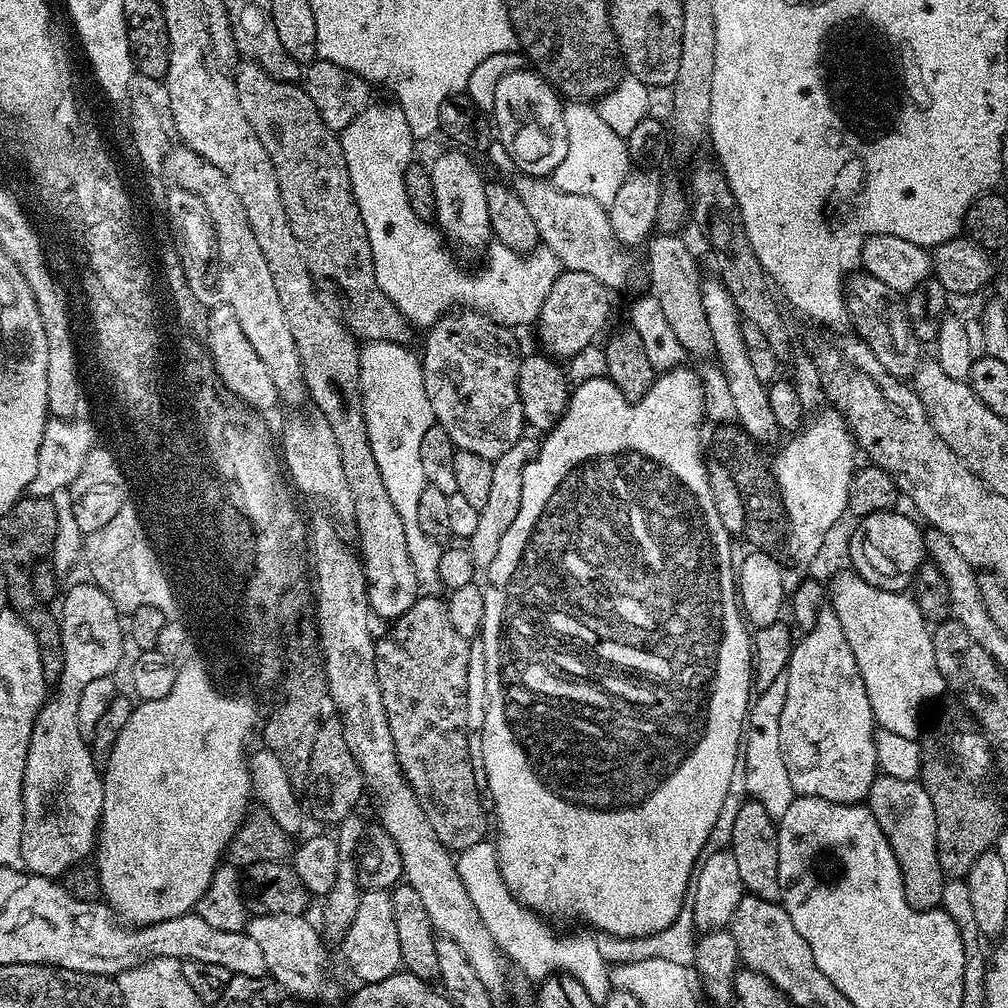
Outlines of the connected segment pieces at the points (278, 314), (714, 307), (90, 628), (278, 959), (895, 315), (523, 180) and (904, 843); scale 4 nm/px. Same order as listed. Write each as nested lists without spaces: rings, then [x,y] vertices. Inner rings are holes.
[[[169,147],[163,171],[168,172],[175,187],[197,195],[206,206],[217,244],[214,260],[218,265],[215,287],[220,290],[219,303],[234,310],[234,318],[238,318],[242,334],[246,334],[250,346],[254,346],[258,358],[262,358],[266,371],[270,373],[277,397],[288,404],[305,399],[304,371],[298,354],[298,342],[294,342],[294,333],[286,322],[286,310],[282,310],[282,301],[274,286],[274,274],[270,274],[270,266],[266,266],[266,254],[262,254],[262,246],[258,246],[258,238],[254,238],[250,218],[246,218],[246,206],[242,206],[242,198],[234,194],[234,186],[230,186],[226,174],[222,174],[218,166],[206,162],[206,158],[189,148]]]
[[[710,276],[701,281],[702,306],[705,307],[707,321],[710,322],[710,334],[714,338],[714,356],[718,366],[726,374],[726,386],[734,401],[735,421],[739,427],[751,434],[752,439],[761,446],[772,444],[782,436],[778,422],[774,422],[774,413],[770,410],[768,384],[754,374],[750,366],[750,356],[746,354],[746,344],[742,338],[744,324],[742,317],[734,306],[733,299],[721,281]]]
[[[93,582],[76,584],[65,591],[62,596],[64,605],[58,608],[60,633],[62,634],[62,662],[64,669],[60,681],[54,685],[56,692],[45,699],[40,707],[38,718],[32,727],[30,746],[26,754],[26,770],[24,771],[24,835],[26,843],[22,846],[22,864],[31,875],[49,878],[63,877],[73,866],[87,861],[93,855],[102,814],[102,798],[104,797],[104,781],[101,769],[94,766],[94,758],[89,741],[82,738],[78,730],[78,698],[82,690],[94,678],[112,676],[124,656],[124,640],[126,644],[126,628],[120,619],[110,594]]]
[[[307,915],[252,916],[249,919],[246,931],[250,934],[250,938],[254,938],[254,943],[262,949],[262,954],[266,957],[267,975],[275,980],[289,997],[301,1002],[332,1000],[336,996],[336,984],[328,977],[328,956],[324,953],[326,944],[318,931],[317,925],[315,928],[308,919]]]
[[[853,273],[845,285],[845,313],[849,323],[852,322],[851,331],[860,337],[863,344],[870,346],[870,350],[874,350],[874,358],[878,358],[890,374],[901,378],[915,376],[922,363],[922,344],[912,334],[907,301],[901,293],[890,290],[887,284],[868,273]]]
[[[523,174],[517,177],[514,187],[518,198],[522,198],[526,210],[534,217],[541,245],[559,258],[561,269],[590,274],[590,278],[598,278],[609,290],[626,287],[632,276],[632,260],[628,257],[631,255],[629,249],[617,242],[614,230],[610,230],[607,207],[594,198],[564,193],[547,179]]]
[[[880,774],[872,781],[866,806],[874,814],[882,834],[886,834],[890,850],[894,850],[894,858],[904,879],[904,893],[908,905],[921,910],[935,909],[940,904],[946,877],[938,862],[936,819],[930,794],[926,794],[919,779],[890,778]]]

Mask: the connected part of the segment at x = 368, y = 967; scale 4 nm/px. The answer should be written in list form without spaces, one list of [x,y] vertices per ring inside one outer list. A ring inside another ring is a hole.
[[[368,890],[361,895],[358,910],[354,914],[354,922],[348,927],[348,932],[342,941],[344,960],[348,968],[364,984],[382,982],[382,978],[390,978],[395,972],[401,971],[402,946],[398,942],[398,926],[394,926],[394,906],[391,895],[384,890]]]

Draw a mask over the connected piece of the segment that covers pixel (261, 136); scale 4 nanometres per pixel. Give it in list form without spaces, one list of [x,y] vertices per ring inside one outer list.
[[[251,62],[237,63],[234,79],[238,106],[242,106],[246,122],[254,126],[258,142],[262,142],[262,146],[266,146],[266,154],[270,154],[284,209],[296,241],[304,250],[308,273],[325,293],[328,291],[336,299],[335,307],[357,341],[388,340],[391,344],[411,345],[413,325],[408,323],[398,306],[394,306],[394,302],[390,302],[390,298],[382,294],[378,278],[374,278],[372,247],[368,241],[366,226],[362,222],[362,214],[358,210],[358,202],[354,198],[354,190],[350,186],[350,170],[346,170],[346,154],[342,154],[339,135],[331,132],[326,122],[322,122],[322,114],[314,106],[314,102],[310,102],[308,93],[299,83],[291,84],[270,78],[266,70]]]

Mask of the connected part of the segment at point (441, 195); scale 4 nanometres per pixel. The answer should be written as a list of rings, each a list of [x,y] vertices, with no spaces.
[[[463,150],[444,152],[430,164],[434,198],[436,199],[435,223],[449,241],[464,248],[480,248],[493,239],[490,226],[490,210],[486,202],[485,177],[480,177],[471,155]]]

